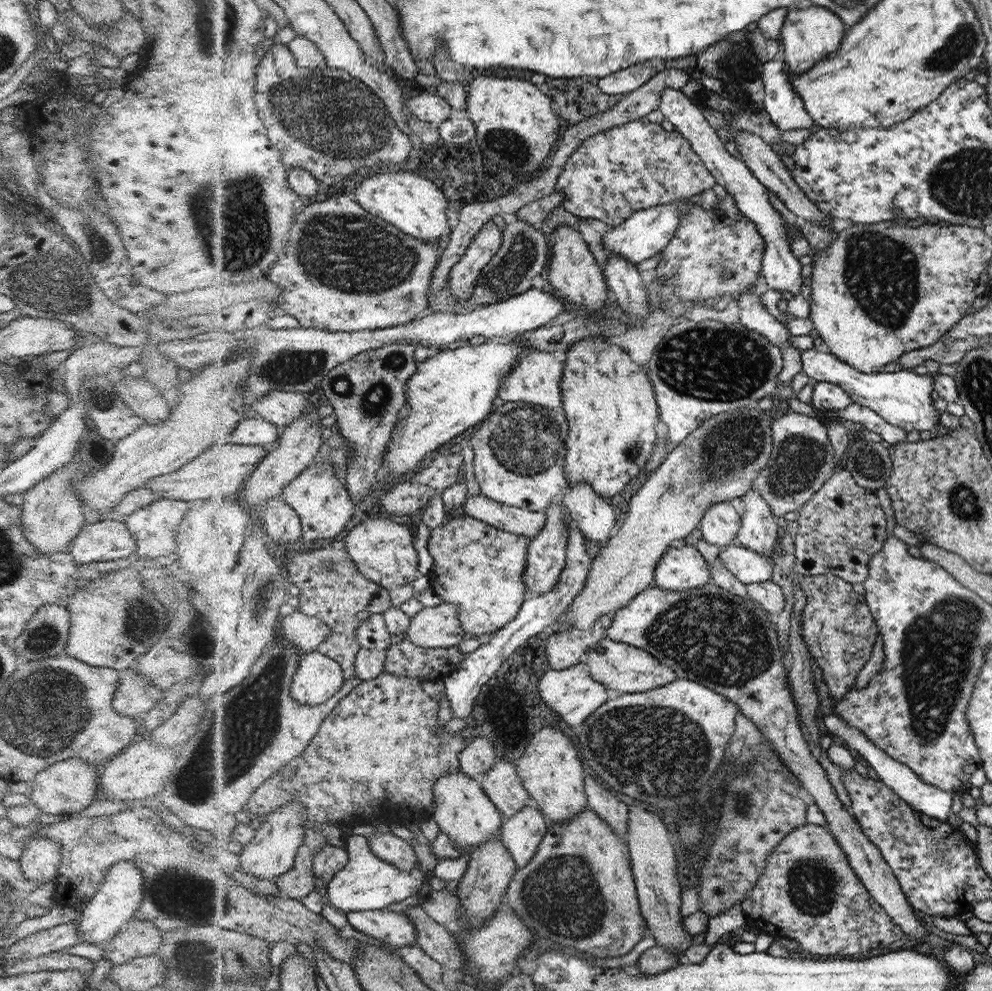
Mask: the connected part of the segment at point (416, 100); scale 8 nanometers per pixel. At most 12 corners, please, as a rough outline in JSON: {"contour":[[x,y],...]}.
{"contour":[[428,91],[410,98],[410,112],[431,123],[457,115],[446,97]]}

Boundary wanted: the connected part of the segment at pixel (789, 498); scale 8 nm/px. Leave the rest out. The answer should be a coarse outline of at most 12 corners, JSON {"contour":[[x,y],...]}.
{"contour":[[773,419],[773,455],[750,491],[777,517],[800,510],[837,468],[827,426]]}

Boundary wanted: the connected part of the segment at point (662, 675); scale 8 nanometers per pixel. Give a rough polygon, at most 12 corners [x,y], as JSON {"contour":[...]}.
{"contour":[[608,637],[586,655],[590,676],[622,694],[678,680],[645,649]]}

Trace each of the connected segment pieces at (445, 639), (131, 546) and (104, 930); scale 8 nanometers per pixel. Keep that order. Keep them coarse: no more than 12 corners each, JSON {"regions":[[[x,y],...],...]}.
{"regions":[[[441,602],[413,617],[403,639],[455,648],[464,638],[460,605]],[[125,523],[85,524],[69,553],[78,565],[123,559],[137,550]],[[112,865],[82,906],[80,942],[108,944],[134,918],[143,874]]]}

